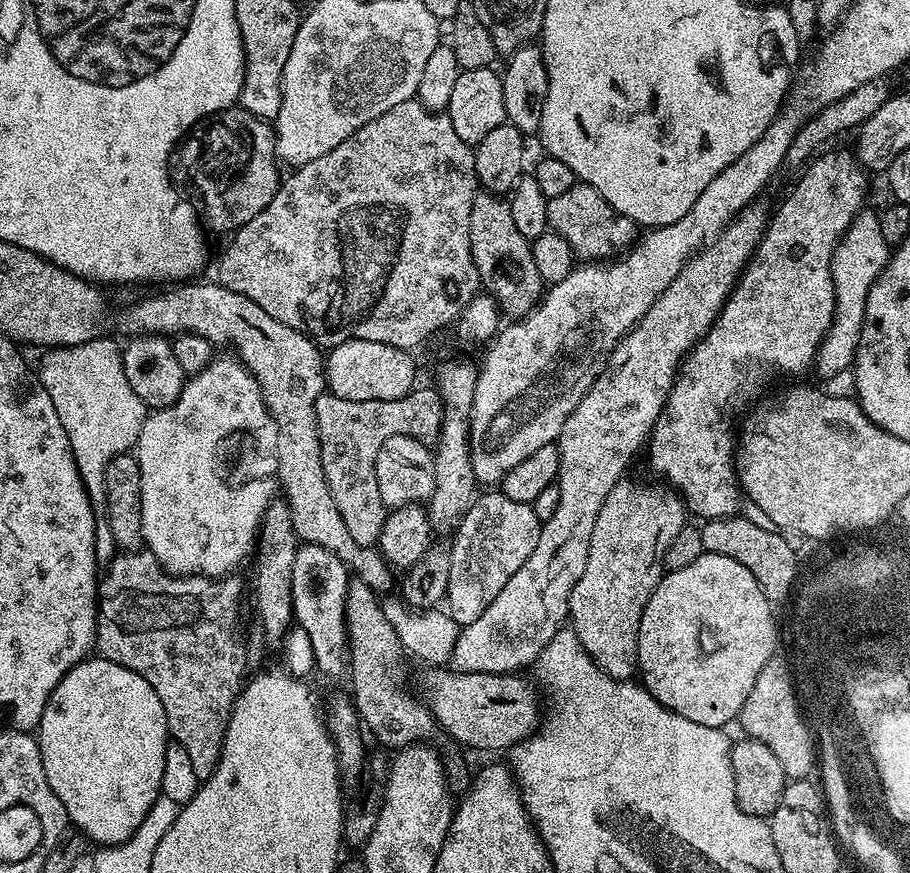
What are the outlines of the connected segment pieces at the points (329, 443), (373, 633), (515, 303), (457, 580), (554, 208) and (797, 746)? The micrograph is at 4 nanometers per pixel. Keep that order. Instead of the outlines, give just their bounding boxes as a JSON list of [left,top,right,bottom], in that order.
[[316,387,444,549],[344,574,438,750],[470,191,546,319],[446,490,542,626],[548,182,638,262],[738,659,818,781]]

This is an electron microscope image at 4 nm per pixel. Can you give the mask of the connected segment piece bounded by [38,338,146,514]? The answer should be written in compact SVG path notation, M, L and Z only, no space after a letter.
M97 338L73 348L53 348L43 353L44 361L38 367L42 386L46 394L50 394L54 410L58 410L62 430L66 430L92 511L97 514L103 513L106 506L106 466L110 466L110 458L135 449L146 415L142 398L138 398L138 394L130 390L130 382L126 382L124 353L115 342L112 338Z

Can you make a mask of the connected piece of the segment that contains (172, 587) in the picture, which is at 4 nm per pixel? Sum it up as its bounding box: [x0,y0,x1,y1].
[95,550,248,782]

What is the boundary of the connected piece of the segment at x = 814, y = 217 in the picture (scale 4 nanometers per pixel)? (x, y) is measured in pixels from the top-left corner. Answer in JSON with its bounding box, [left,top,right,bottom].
[646,151,868,520]

